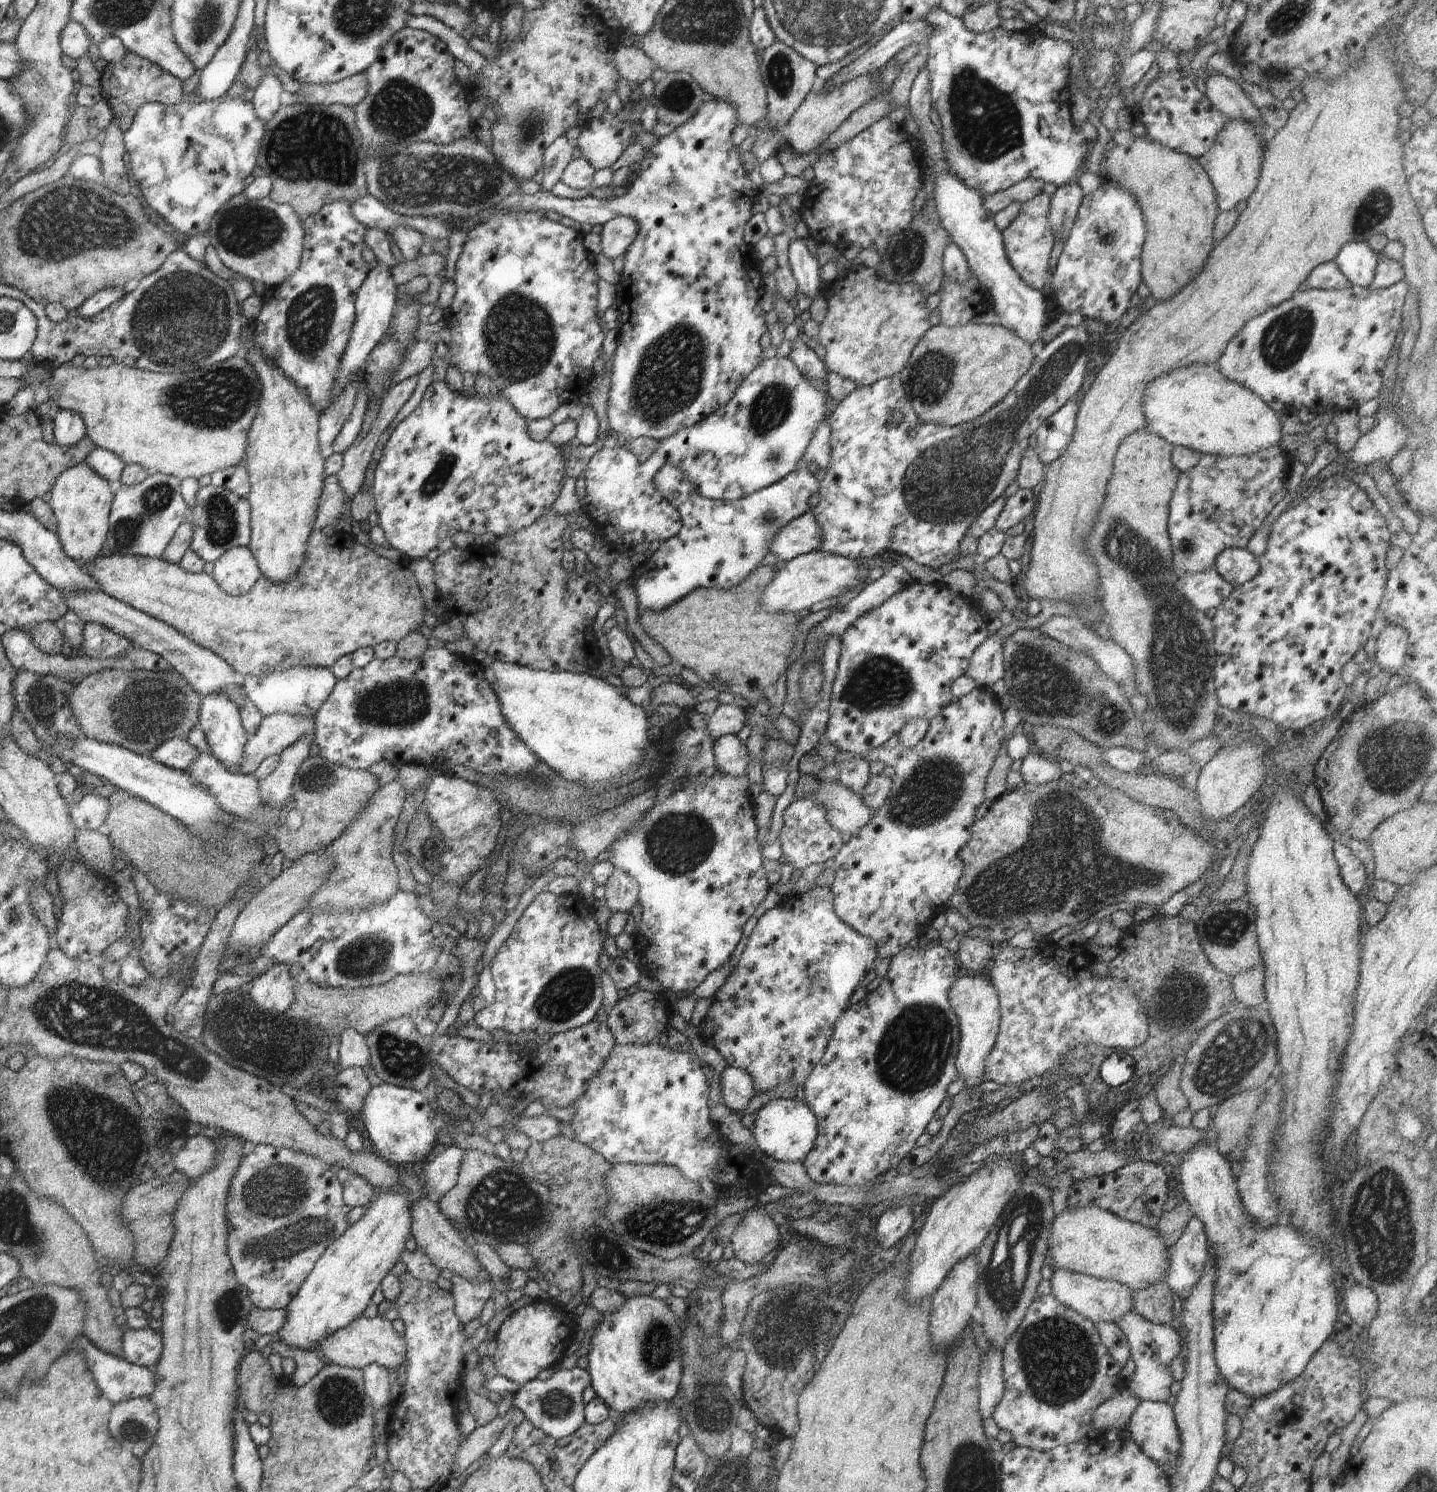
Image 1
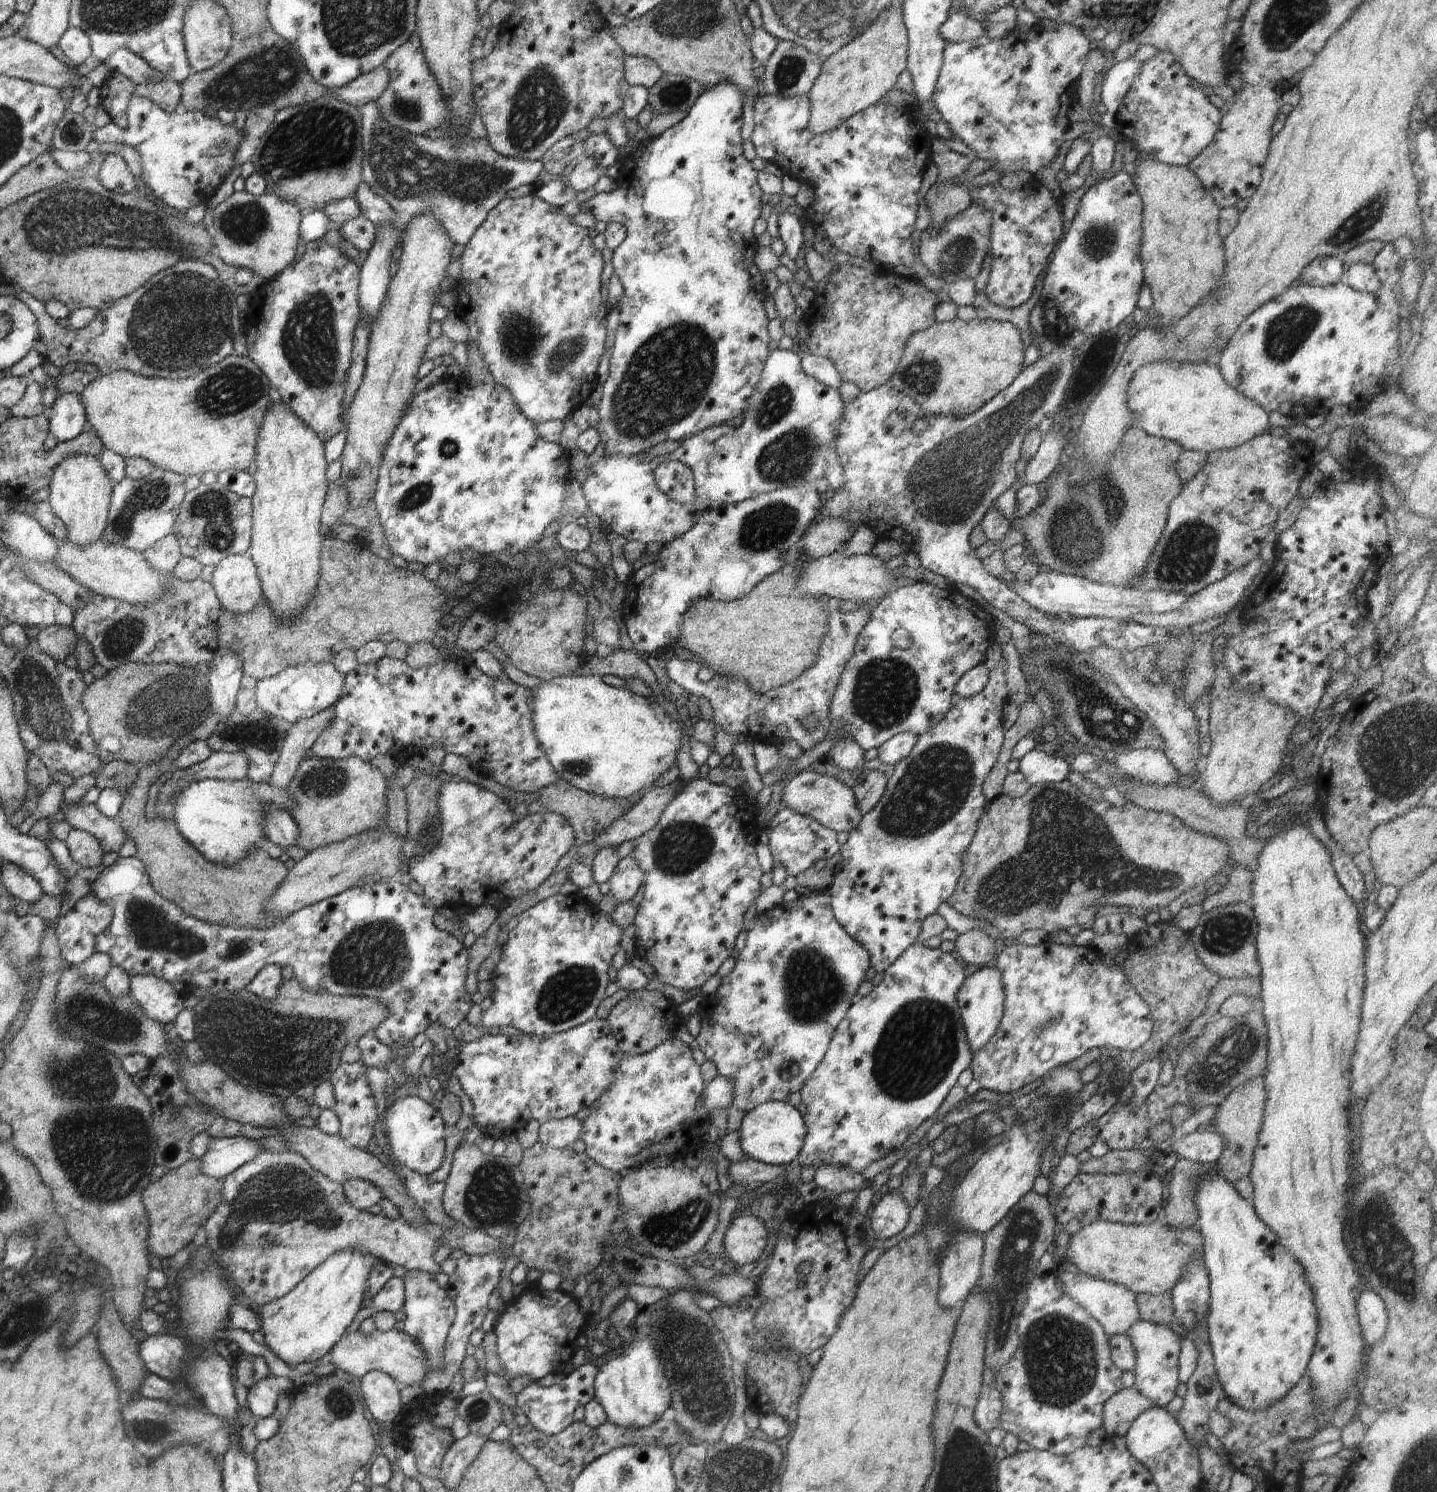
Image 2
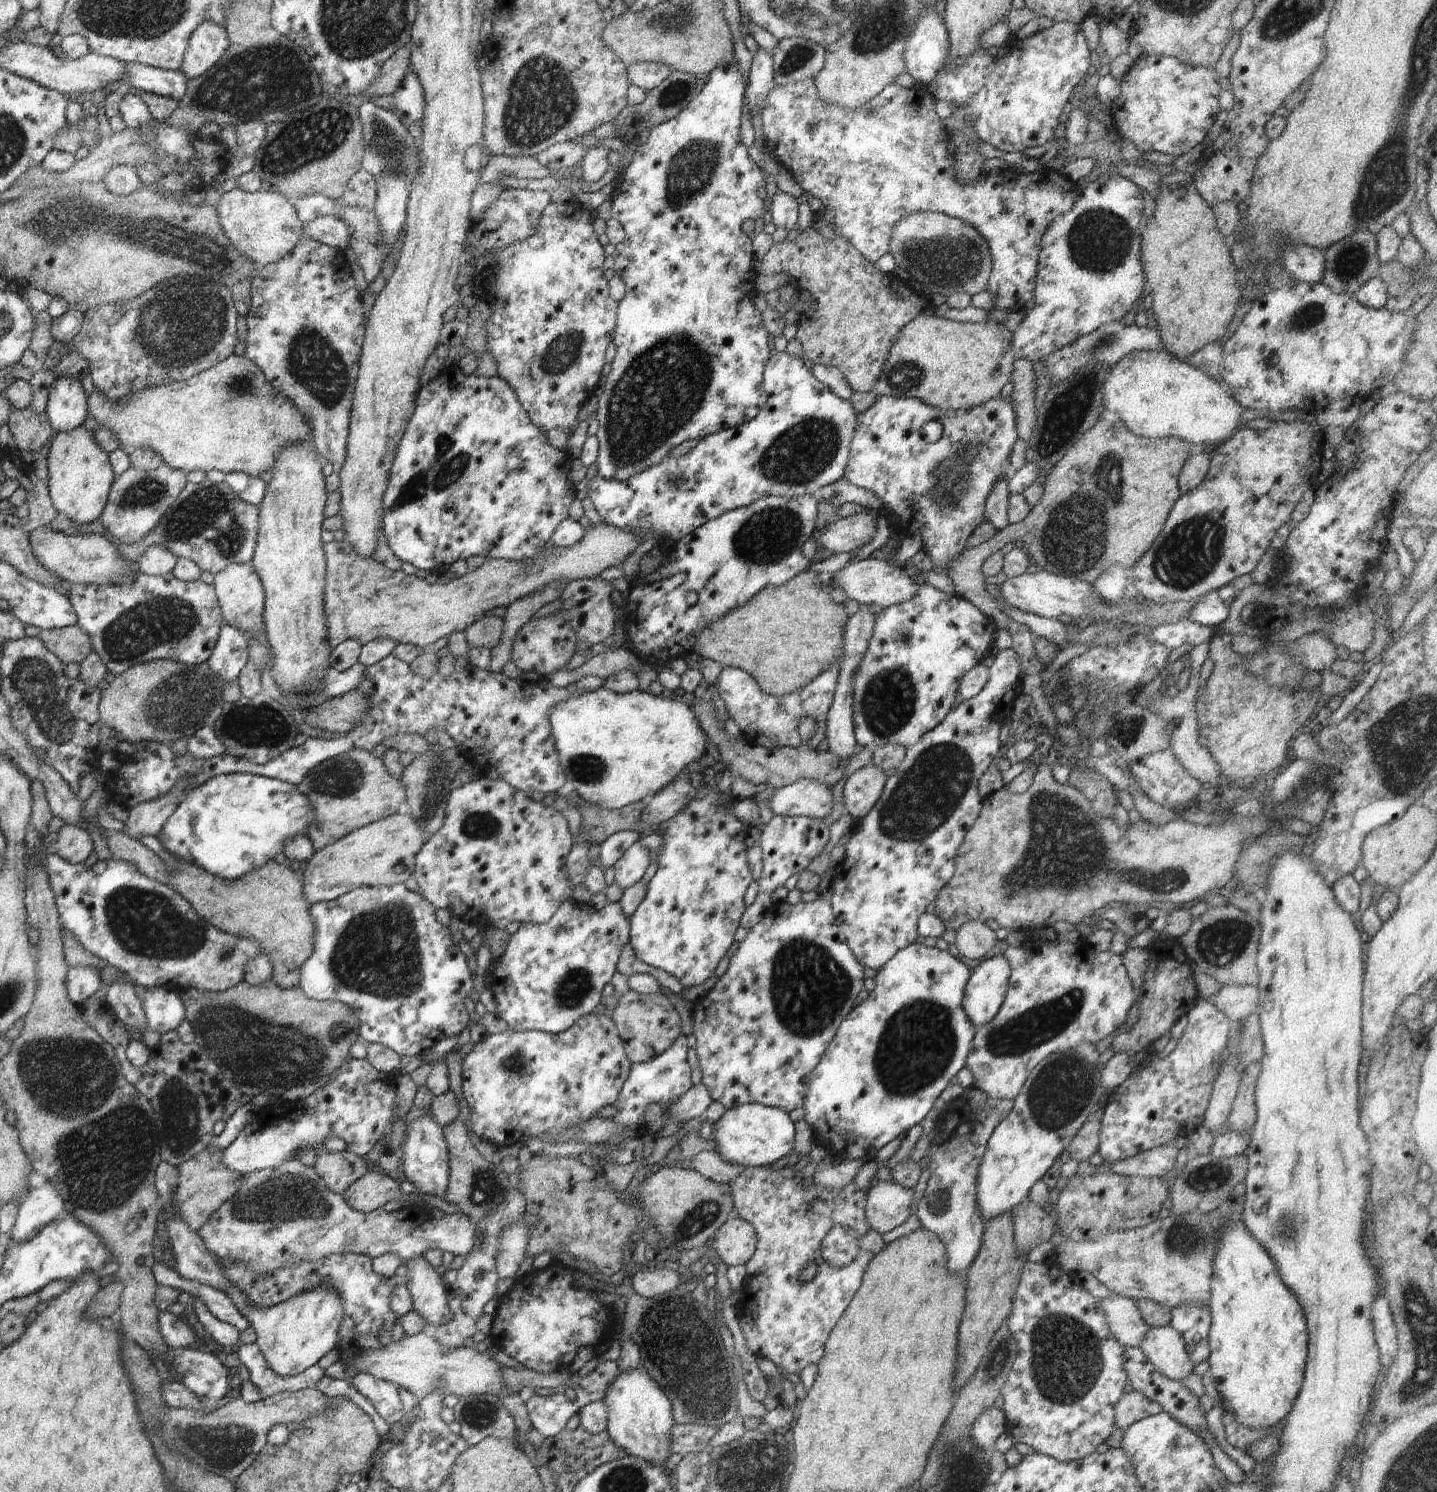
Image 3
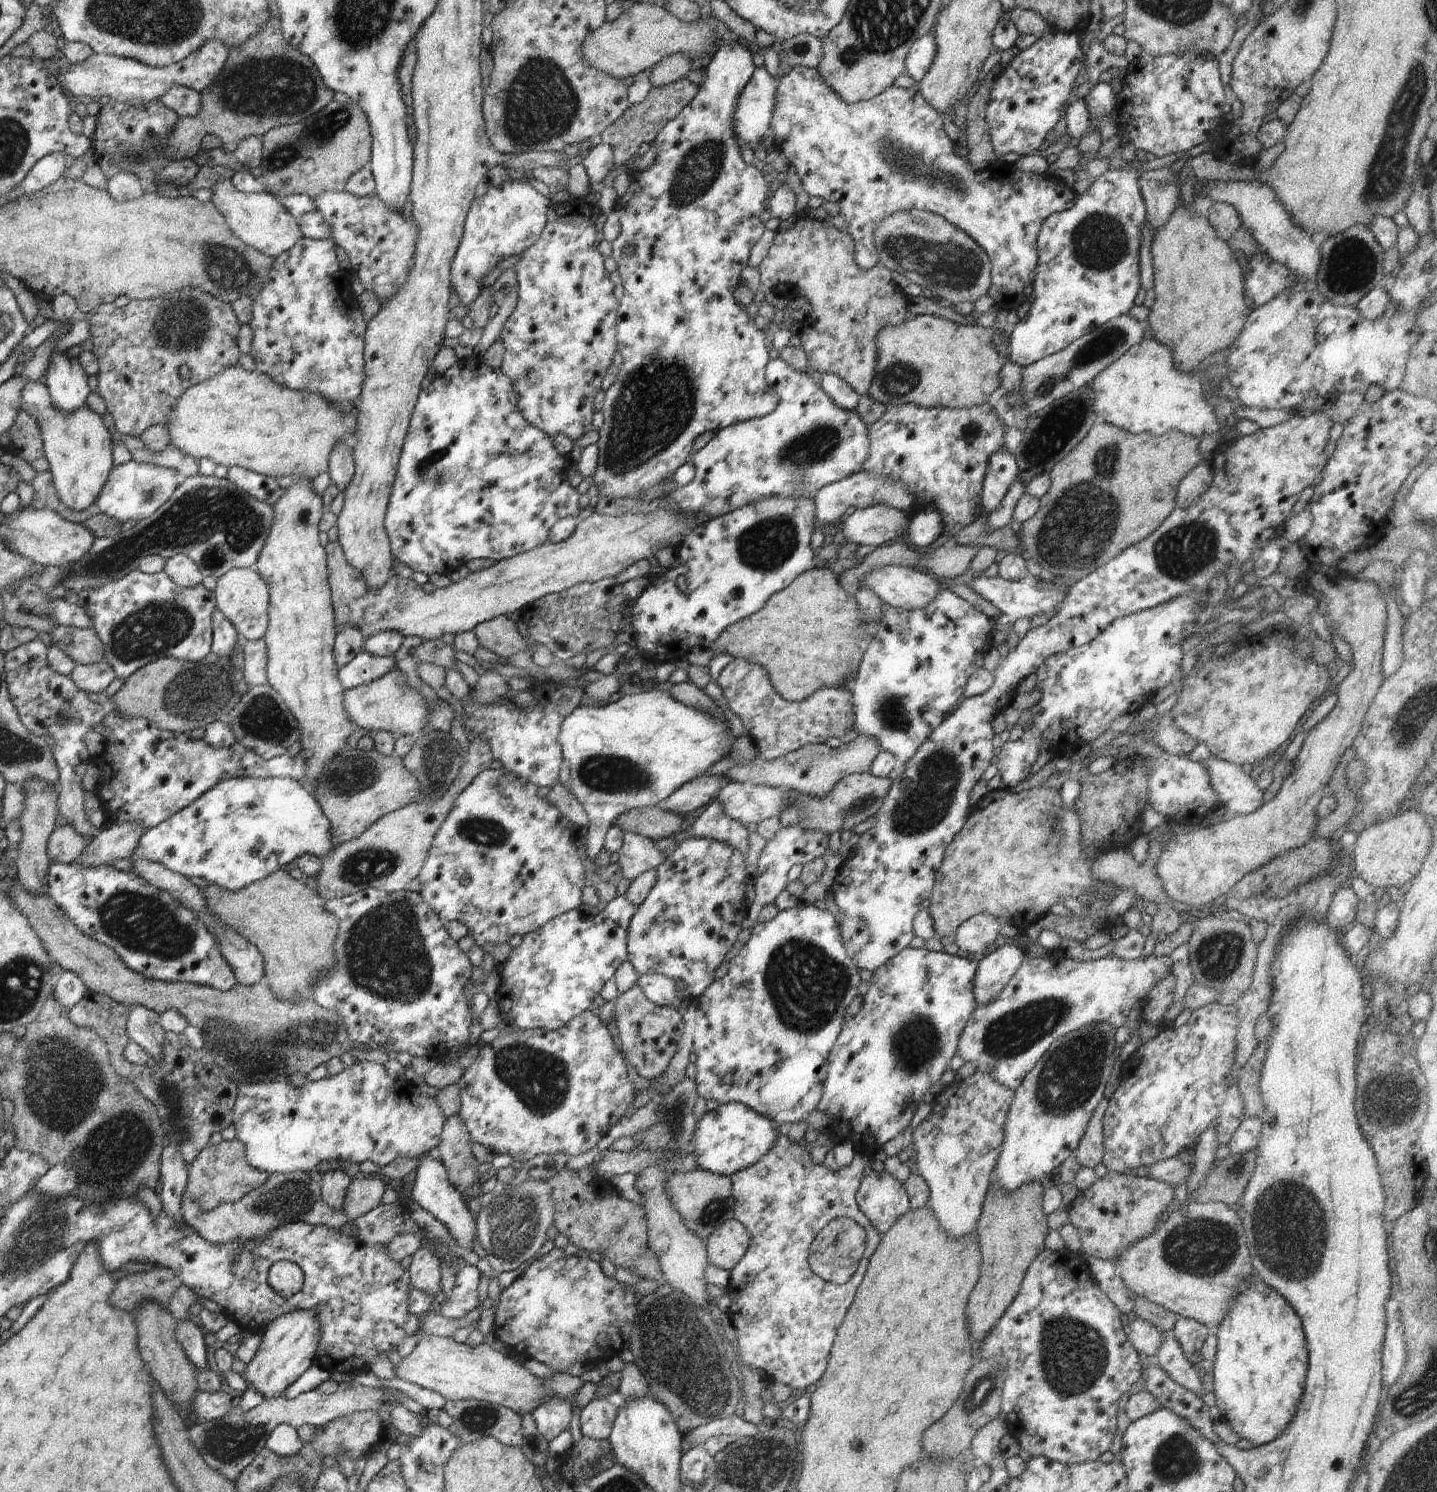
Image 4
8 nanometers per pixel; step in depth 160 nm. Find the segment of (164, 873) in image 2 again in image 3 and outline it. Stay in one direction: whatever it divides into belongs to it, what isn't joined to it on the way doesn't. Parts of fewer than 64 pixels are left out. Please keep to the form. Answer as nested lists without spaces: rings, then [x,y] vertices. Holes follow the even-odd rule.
[[[181,859],[176,860],[181,864],[181,870],[174,873],[168,868],[171,874],[168,886],[185,898],[206,922],[214,925],[218,930],[255,941],[261,948],[261,952],[270,959],[273,968],[271,978],[280,988],[298,987],[301,966],[312,956],[315,946],[315,922],[309,913],[312,904],[303,897],[303,882],[300,880],[299,873],[274,860],[239,879],[226,880],[219,876],[212,876],[198,865]]]

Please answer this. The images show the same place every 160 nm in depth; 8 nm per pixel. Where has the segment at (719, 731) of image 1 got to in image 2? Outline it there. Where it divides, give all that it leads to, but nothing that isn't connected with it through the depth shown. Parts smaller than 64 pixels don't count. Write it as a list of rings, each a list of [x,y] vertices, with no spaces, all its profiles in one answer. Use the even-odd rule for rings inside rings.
[[[867,602],[866,605],[862,604],[860,608],[852,612],[843,613],[838,609],[833,610],[829,616],[827,633],[819,646],[815,663],[800,674],[794,682],[769,690],[764,694],[754,692],[749,687],[749,684],[742,679],[731,679],[729,676],[722,676],[720,674],[715,674],[707,682],[699,681],[697,672],[699,672],[703,665],[692,660],[679,660],[676,656],[666,661],[666,672],[671,680],[674,680],[676,684],[679,684],[686,691],[686,696],[694,694],[698,697],[704,696],[708,698],[713,708],[713,721],[726,734],[744,734],[746,740],[766,742],[773,745],[777,745],[782,740],[794,740],[804,752],[809,752],[818,743],[824,741],[831,732],[831,721],[829,720],[830,701],[832,700],[846,663],[854,654],[855,642],[859,632],[862,632],[864,625],[870,620],[872,606],[874,604]],[[808,716],[816,716],[818,718],[819,726],[812,732],[806,731],[804,726],[802,726],[802,724],[805,724]]]

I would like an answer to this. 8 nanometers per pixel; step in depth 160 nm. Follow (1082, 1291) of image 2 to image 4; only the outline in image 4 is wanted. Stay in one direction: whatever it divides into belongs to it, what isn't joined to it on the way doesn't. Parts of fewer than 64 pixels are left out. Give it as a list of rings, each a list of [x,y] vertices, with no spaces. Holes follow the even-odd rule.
[[[1131,1317],[1124,1328],[1127,1339],[1140,1353],[1154,1359],[1161,1345],[1161,1331],[1153,1324],[1142,1319]]]

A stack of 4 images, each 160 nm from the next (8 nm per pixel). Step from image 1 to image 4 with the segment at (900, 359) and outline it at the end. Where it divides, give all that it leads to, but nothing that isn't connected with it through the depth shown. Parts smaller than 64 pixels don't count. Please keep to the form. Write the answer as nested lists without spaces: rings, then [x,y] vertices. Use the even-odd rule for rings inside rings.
[[[823,207],[805,208],[798,212],[792,228],[784,232],[776,231],[768,254],[758,265],[758,272],[761,284],[766,286],[768,292],[772,291],[789,300],[802,296],[810,302],[812,313],[803,319],[800,347],[806,353],[808,367],[812,373],[815,375],[830,373],[839,376],[860,396],[866,396],[875,378],[876,335],[881,328],[902,324],[909,318],[910,297],[894,284],[889,268],[877,264],[874,268],[862,270],[855,261],[855,244],[852,237],[846,231],[836,229],[828,221],[822,222],[822,218],[830,218]]]

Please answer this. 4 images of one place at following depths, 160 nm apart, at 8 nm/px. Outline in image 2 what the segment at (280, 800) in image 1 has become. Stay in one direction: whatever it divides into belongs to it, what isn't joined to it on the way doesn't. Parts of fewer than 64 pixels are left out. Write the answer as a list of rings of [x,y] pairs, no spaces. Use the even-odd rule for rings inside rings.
[[[334,705],[310,718],[297,720],[289,726],[279,759],[268,780],[270,785],[280,789],[289,786],[306,752],[313,747],[315,740],[318,740],[322,732],[330,726],[333,718]]]

